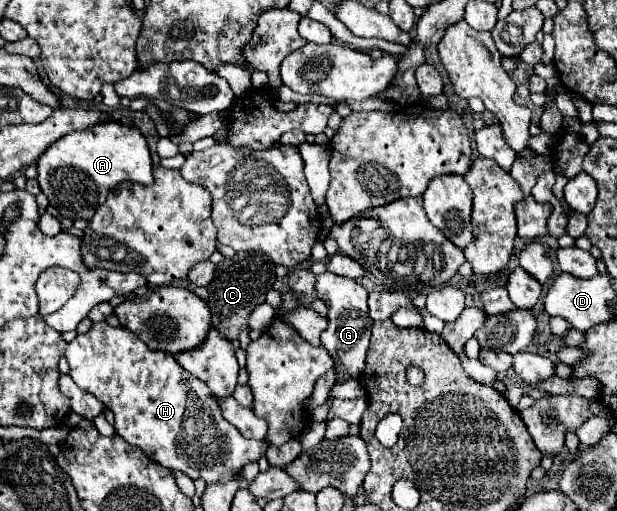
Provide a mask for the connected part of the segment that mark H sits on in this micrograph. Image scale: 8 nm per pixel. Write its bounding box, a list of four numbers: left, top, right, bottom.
[65,321,269,483]

